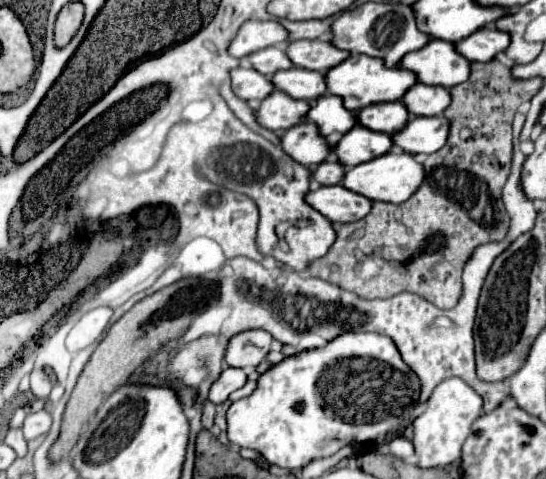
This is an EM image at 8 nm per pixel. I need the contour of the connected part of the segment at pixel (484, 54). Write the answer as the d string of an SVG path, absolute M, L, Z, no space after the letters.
M480 28L464 40L456 42L456 52L460 52L470 62L488 62L498 52L502 52L508 42L510 36L506 32L500 32L496 28Z

